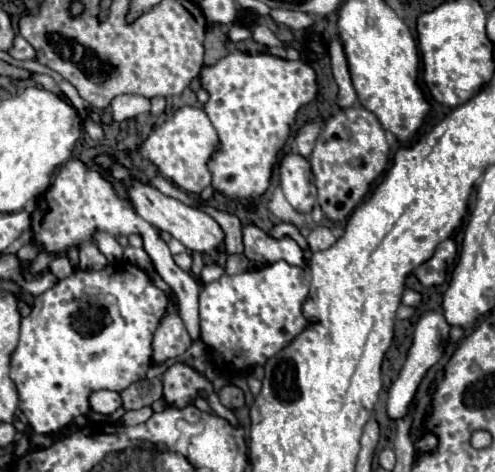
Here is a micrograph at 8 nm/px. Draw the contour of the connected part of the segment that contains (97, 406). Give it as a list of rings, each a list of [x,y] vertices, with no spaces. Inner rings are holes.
[[[97,390],[91,392],[89,406],[97,414],[113,414],[121,406],[121,396],[111,390]]]

